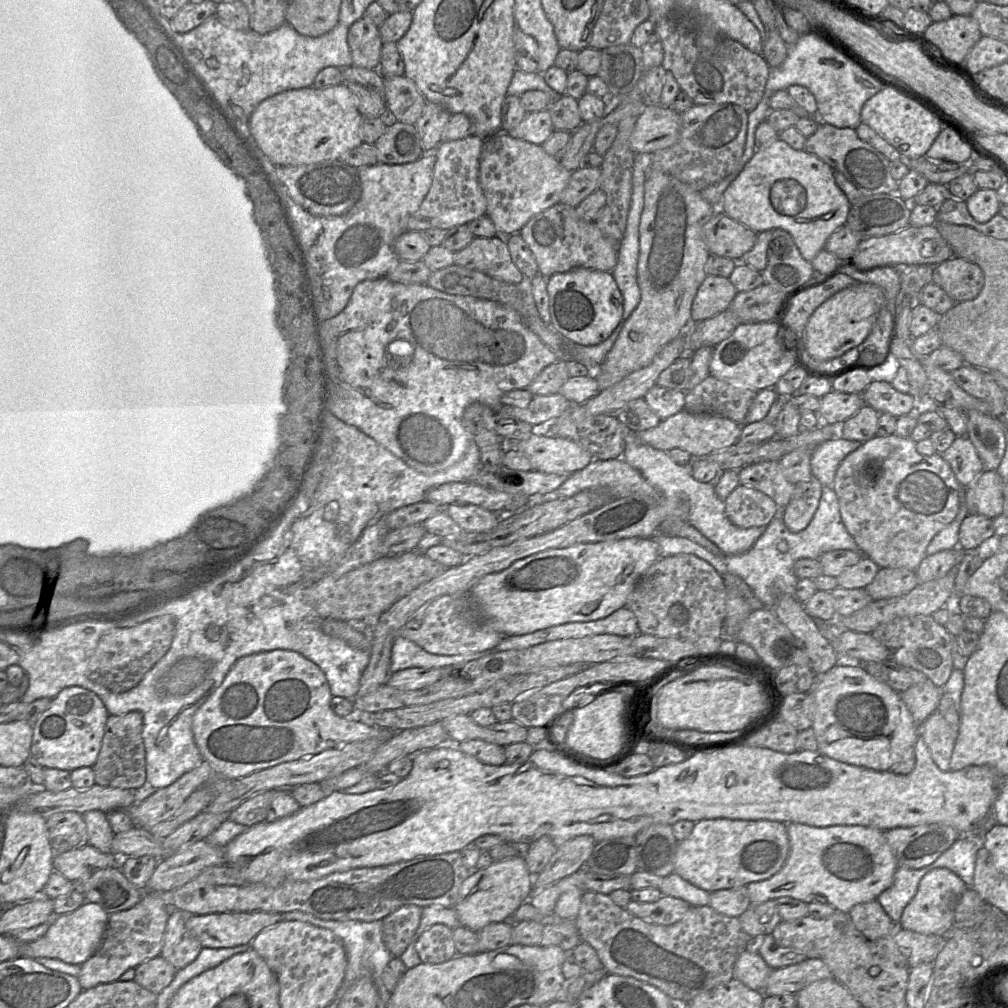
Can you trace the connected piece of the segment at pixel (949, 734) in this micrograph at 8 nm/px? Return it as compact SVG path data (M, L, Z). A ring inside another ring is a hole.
M937 711L932 713L920 727L920 735L927 745L930 755L943 772L950 770L950 760L958 737L958 730L951 728Z

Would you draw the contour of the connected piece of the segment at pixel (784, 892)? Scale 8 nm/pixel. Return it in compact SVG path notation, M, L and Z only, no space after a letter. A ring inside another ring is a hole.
M799 823L786 824L786 829L790 844L788 858L782 869L772 877L746 886L751 905L790 897L806 904L825 903L836 911L848 913L857 904L876 900L892 885L898 864L886 841L885 831L864 826L818 828Z

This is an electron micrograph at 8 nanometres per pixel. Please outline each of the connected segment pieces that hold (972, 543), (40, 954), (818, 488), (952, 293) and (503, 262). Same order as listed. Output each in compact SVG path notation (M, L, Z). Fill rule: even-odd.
M969 514L959 529L959 546L965 552L973 552L984 541L995 537L993 519L983 515Z
M85 902L77 910L57 915L48 931L41 938L22 945L21 957L58 959L65 963L82 965L92 957L102 944L109 915L96 903Z
M812 476L809 481L795 485L792 497L783 511L783 520L792 533L803 531L819 506L823 485Z
M953 256L934 266L932 282L958 303L972 300L980 294L984 286L984 274L977 264Z
M474 237L468 246L454 254L454 264L507 283L519 284L524 275L512 261L506 237Z

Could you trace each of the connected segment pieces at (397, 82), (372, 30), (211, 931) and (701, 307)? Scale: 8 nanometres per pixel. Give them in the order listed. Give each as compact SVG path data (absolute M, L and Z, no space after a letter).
M384 77L384 102L393 121L415 124L422 115L426 99L407 77Z
M364 15L351 25L347 42L353 60L352 66L378 70L383 42L379 27L370 18Z
M263 911L189 915L186 927L204 948L250 944L261 931L283 920L282 914Z
M707 275L692 303L691 324L728 310L737 293L729 278Z

